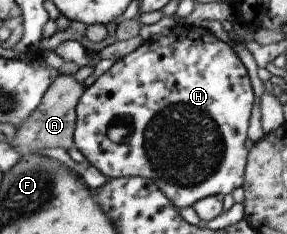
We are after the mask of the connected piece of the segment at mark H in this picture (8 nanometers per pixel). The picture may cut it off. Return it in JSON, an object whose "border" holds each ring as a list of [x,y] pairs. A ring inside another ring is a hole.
{"border":[[[177,24],[167,35],[160,36],[159,39],[143,40],[139,47],[136,47],[130,54],[115,61],[115,65],[105,72],[102,76],[97,77],[95,82],[85,89],[77,104],[77,121],[75,128],[75,144],[85,156],[89,164],[95,166],[100,172],[109,179],[120,177],[146,177],[156,181],[158,186],[168,195],[168,198],[180,208],[194,206],[196,201],[200,201],[210,195],[231,193],[234,188],[242,184],[242,170],[246,164],[246,126],[248,126],[248,116],[252,108],[254,96],[252,88],[248,82],[248,74],[234,54],[234,50],[220,42],[218,37],[210,36],[206,28],[202,26],[183,26]],[[122,126],[124,128],[124,140],[116,142],[110,138],[110,128]]]}

